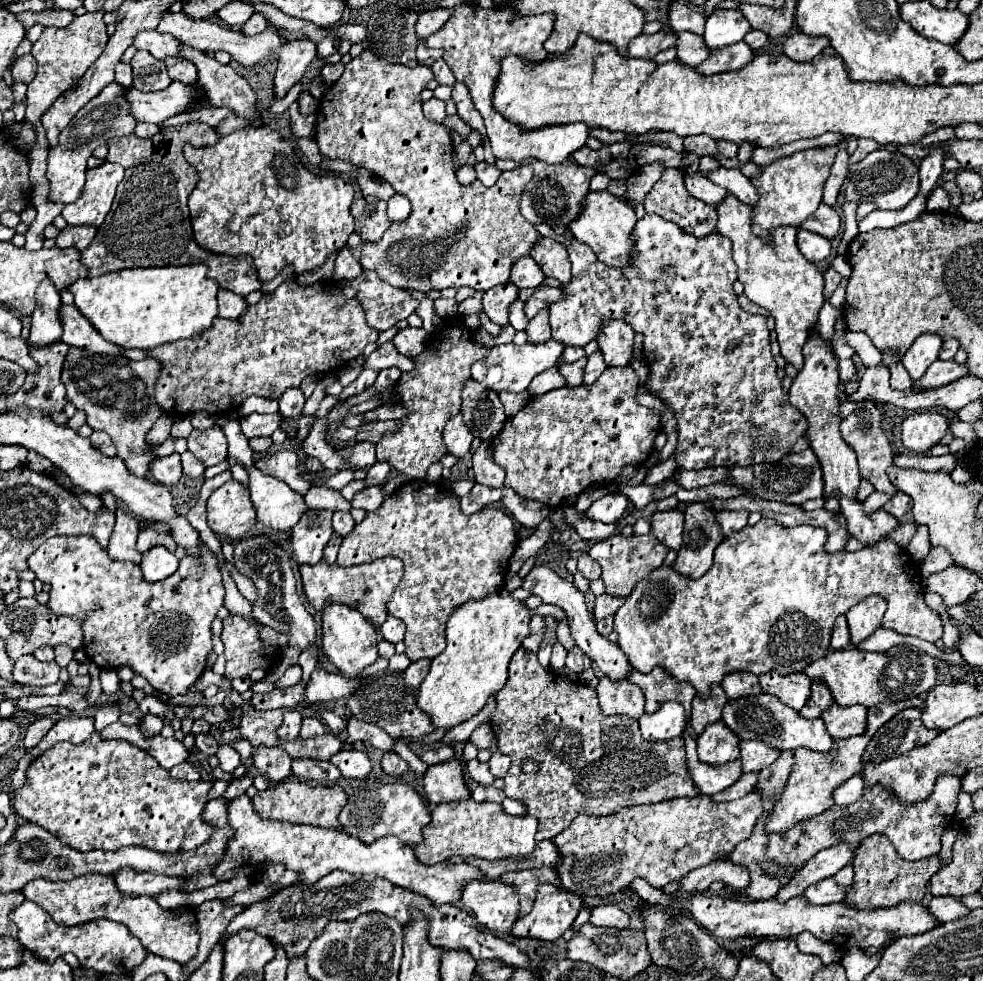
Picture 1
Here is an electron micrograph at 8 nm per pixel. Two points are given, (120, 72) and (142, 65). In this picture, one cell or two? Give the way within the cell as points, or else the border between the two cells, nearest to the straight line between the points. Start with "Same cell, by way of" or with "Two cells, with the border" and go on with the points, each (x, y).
Two cells, with the border (130, 63), (132, 67), (133, 76), (132, 86)

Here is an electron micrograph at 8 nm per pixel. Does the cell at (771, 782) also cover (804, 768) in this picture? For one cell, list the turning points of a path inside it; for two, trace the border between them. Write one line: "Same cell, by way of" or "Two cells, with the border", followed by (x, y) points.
Two cells, with the border (794, 752), (794, 765), (793, 768), (790, 768), (785, 788), (782, 788), (781, 796), (770, 810), (768, 816), (766, 816), (765, 821)

